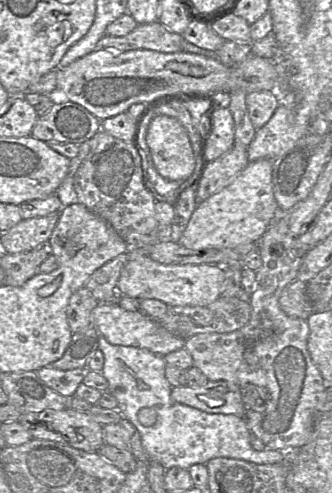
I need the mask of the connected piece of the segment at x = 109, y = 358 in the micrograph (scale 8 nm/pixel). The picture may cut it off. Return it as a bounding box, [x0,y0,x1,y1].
[98,333,283,470]

